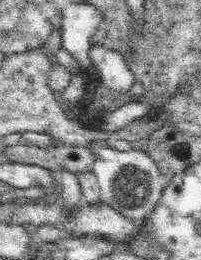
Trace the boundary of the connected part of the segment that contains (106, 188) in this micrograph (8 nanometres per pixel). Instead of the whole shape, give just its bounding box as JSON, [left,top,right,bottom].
[87,138,164,220]

